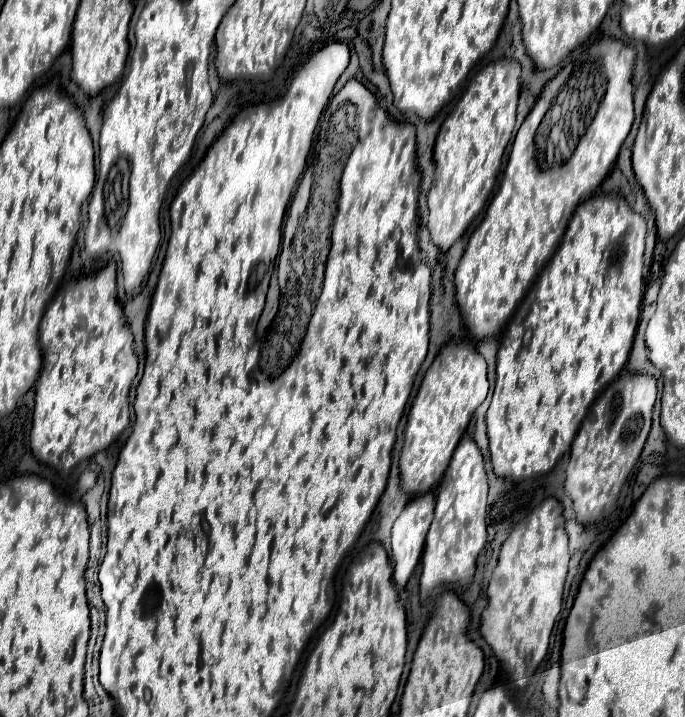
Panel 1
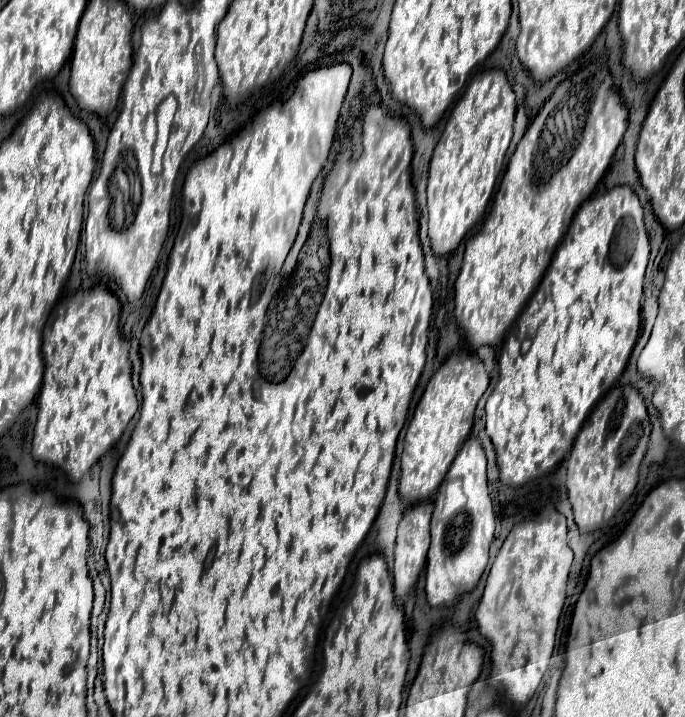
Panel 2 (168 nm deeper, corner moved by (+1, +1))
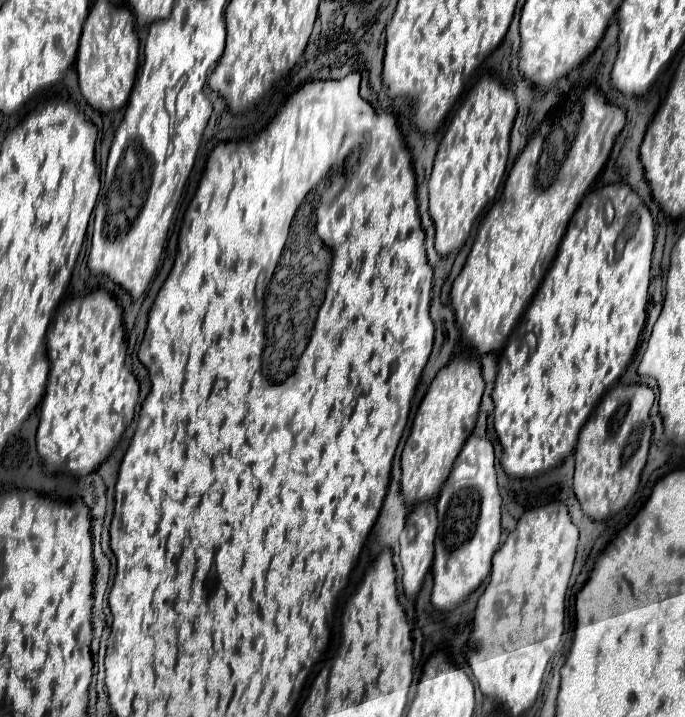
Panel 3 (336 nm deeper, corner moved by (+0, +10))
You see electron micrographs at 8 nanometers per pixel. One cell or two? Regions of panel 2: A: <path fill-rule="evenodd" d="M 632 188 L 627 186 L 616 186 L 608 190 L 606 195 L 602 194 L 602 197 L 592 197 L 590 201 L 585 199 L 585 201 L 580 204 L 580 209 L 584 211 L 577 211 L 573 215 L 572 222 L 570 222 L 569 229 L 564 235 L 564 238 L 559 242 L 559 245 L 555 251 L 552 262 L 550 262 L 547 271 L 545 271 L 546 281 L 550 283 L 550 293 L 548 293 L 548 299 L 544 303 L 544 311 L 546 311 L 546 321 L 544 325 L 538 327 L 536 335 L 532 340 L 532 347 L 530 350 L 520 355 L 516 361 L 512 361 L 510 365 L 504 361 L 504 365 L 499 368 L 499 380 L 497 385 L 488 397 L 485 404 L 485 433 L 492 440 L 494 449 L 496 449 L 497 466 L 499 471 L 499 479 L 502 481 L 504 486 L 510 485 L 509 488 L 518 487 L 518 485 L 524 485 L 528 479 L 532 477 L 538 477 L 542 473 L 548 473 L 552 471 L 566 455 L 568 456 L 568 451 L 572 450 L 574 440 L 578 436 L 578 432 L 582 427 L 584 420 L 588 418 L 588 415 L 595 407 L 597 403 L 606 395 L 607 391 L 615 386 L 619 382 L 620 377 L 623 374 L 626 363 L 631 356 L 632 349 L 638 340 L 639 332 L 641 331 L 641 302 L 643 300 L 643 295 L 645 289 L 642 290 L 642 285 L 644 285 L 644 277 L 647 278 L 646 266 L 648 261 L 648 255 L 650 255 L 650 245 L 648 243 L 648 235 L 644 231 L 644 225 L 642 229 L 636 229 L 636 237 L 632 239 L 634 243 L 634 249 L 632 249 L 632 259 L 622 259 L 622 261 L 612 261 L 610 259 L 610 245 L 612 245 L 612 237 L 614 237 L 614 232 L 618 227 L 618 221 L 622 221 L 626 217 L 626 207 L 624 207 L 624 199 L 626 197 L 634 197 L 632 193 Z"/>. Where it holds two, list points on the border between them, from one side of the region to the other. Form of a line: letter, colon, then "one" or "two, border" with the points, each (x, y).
A: one

